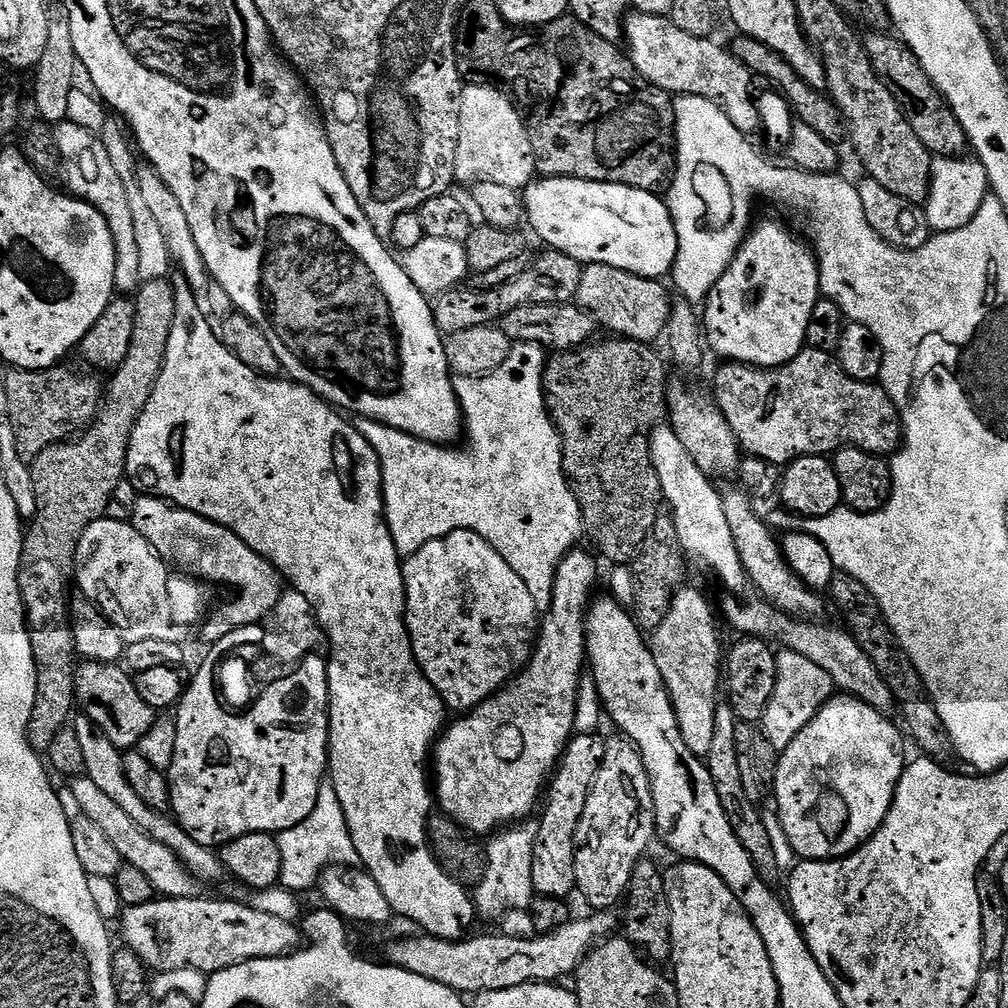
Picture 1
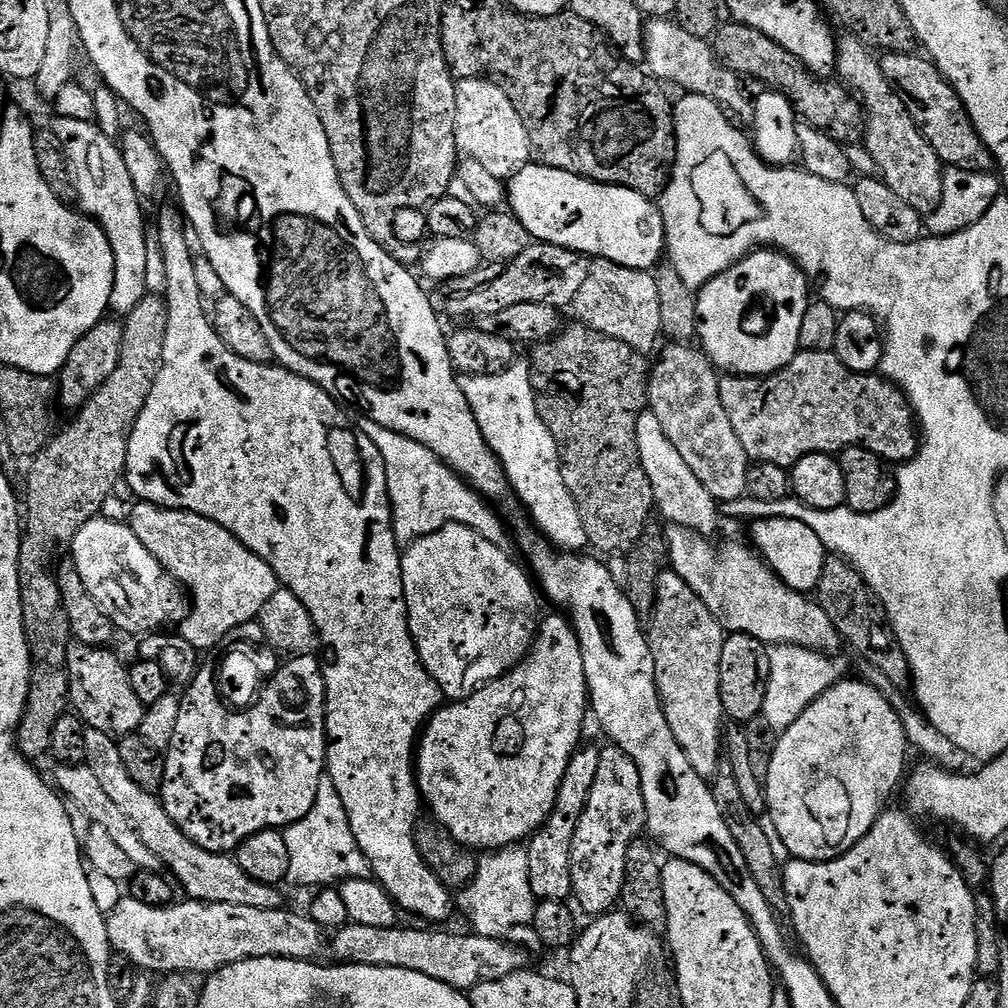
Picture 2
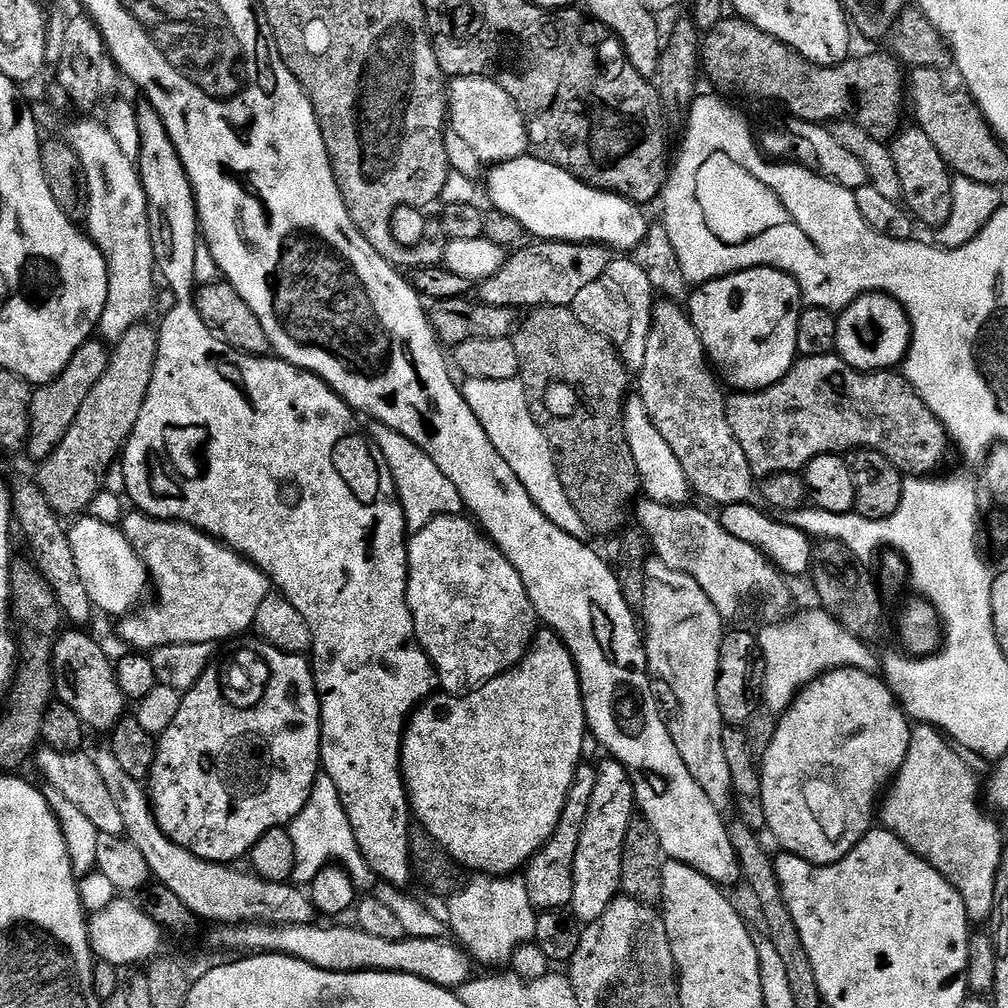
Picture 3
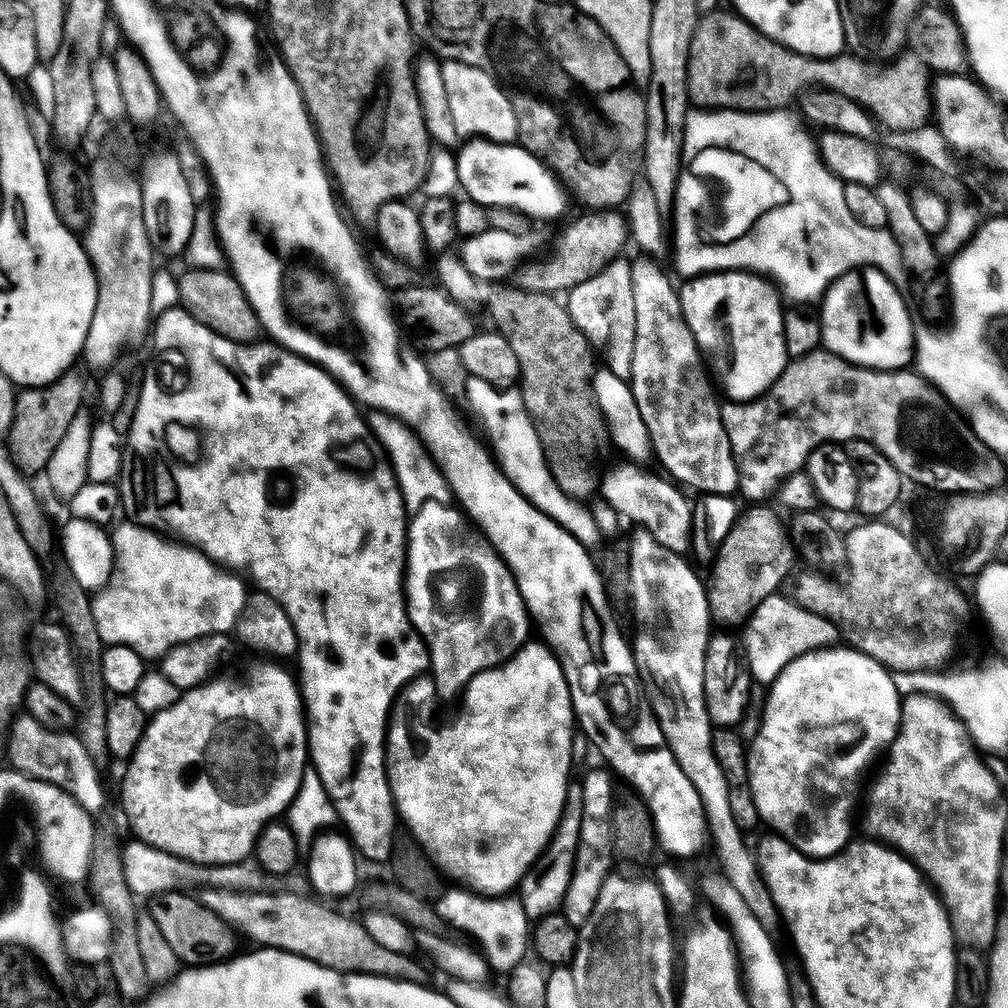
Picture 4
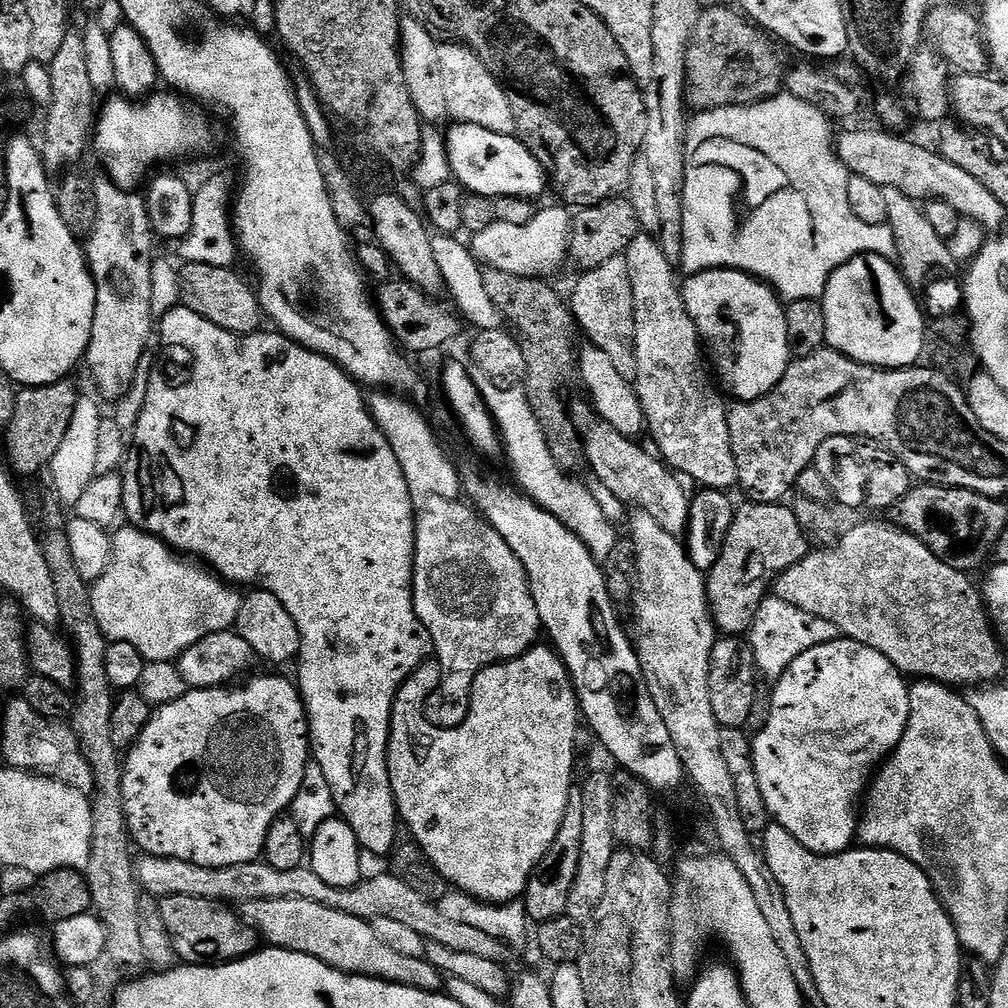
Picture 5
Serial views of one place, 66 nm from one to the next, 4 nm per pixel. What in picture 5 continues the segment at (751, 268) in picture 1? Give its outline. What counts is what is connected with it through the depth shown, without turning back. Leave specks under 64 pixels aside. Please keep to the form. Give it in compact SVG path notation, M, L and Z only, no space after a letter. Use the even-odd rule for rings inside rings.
M715 267L691 273L679 289L703 347L712 355L720 380L740 402L758 400L779 384L790 363L785 305L763 280L735 268Z

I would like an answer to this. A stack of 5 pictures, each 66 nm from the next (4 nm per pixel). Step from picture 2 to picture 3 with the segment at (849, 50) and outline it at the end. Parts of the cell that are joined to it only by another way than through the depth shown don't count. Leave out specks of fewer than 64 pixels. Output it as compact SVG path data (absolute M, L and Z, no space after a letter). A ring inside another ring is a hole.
M918 126L911 127L905 127L902 131L898 132L890 144L890 151L902 183L903 203L919 223L921 221L930 226L930 228L937 228L944 225L946 219L950 216L950 209L953 205L952 182L954 178L948 164L938 154L934 142L931 142L930 138L926 137L925 132Z

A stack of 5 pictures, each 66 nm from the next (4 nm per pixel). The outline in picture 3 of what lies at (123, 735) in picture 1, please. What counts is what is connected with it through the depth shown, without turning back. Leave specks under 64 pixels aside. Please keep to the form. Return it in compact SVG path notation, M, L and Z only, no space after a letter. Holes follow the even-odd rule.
M64 630L56 639L50 665L56 682L55 695L59 703L70 706L70 710L82 718L85 729L92 731L93 728L96 732L108 734L126 715L126 697L118 686L113 657L108 657L103 646L84 632L87 631Z

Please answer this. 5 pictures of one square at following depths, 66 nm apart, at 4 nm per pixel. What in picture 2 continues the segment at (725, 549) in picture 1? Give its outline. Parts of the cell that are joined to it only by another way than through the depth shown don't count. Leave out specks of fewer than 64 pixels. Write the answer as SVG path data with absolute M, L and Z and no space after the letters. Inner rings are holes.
M646 410L636 423L638 438L638 456L642 458L642 470L646 470L646 478L650 478L650 486L654 490L656 508L665 516L665 521L692 528L701 536L711 537L716 528L716 512L718 516L718 501L712 497L698 482L698 477L690 466L686 466L682 454L674 450L674 442L666 438L666 430L662 430L658 418L654 418L651 410Z

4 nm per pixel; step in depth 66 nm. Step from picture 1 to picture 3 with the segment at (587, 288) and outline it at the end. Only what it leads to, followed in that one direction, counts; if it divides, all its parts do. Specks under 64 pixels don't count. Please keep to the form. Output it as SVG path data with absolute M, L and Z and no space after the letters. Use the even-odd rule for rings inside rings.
M613 259L598 282L590 282L586 290L581 290L570 307L582 326L602 334L620 351L620 356L629 369L639 370L644 365L646 342L650 342L652 329L654 289L650 278L635 259Z

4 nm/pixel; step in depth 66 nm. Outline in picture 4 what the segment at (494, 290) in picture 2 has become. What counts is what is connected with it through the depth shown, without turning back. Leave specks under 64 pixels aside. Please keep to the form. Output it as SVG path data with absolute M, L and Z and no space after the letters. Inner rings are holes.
M618 212L590 214L570 225L552 244L552 249L541 260L529 259L520 265L514 276L515 287L521 292L533 292L543 296L567 294L572 289L590 282L613 261L621 257L621 252L630 238L630 228L625 217Z

